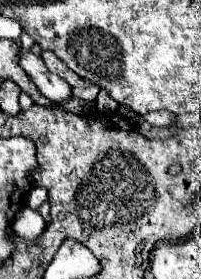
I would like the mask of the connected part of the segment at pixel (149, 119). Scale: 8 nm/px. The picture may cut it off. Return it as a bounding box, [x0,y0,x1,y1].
[142,111,176,127]

